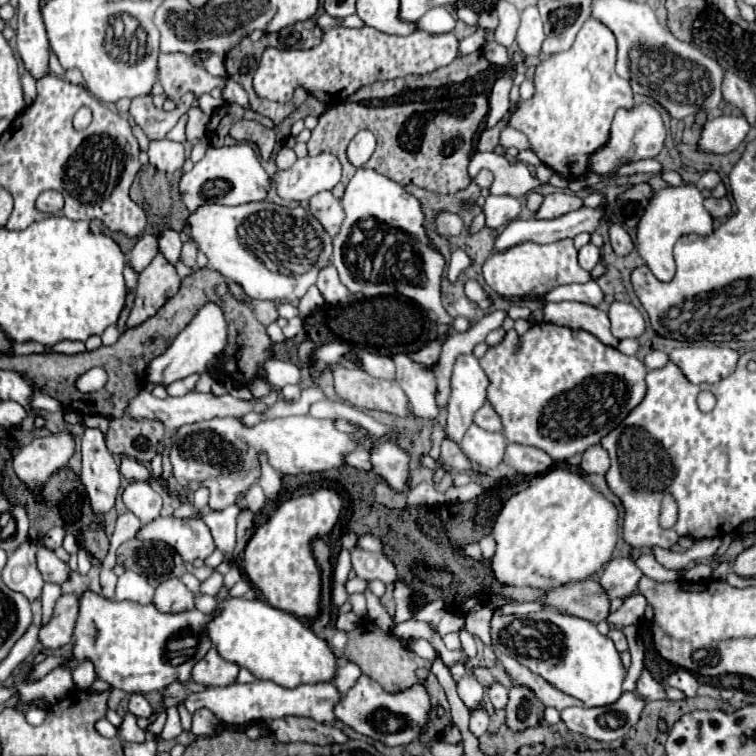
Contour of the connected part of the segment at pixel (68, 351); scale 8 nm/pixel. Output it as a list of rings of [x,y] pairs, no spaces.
[[[61,341],[61,343],[53,345],[51,351],[53,353],[63,353],[63,355],[77,355],[77,353],[85,351],[85,345],[79,343],[79,341]]]

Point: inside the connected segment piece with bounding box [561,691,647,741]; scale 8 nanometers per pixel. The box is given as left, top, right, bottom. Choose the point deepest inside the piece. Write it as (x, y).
(611, 722)

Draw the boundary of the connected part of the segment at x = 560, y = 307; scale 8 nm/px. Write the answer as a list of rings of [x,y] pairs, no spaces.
[[[559,301],[559,303],[545,303],[543,307],[545,321],[553,325],[563,325],[569,329],[583,329],[595,335],[603,345],[617,347],[619,341],[609,333],[609,319],[605,311],[585,303],[573,301]]]

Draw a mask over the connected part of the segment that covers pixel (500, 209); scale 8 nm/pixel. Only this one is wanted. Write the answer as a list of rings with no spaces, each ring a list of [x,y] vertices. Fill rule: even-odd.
[[[489,195],[485,199],[485,205],[483,205],[485,227],[499,229],[499,227],[511,223],[513,219],[517,219],[519,211],[521,211],[519,199],[515,199],[515,197],[495,197],[495,195]]]

